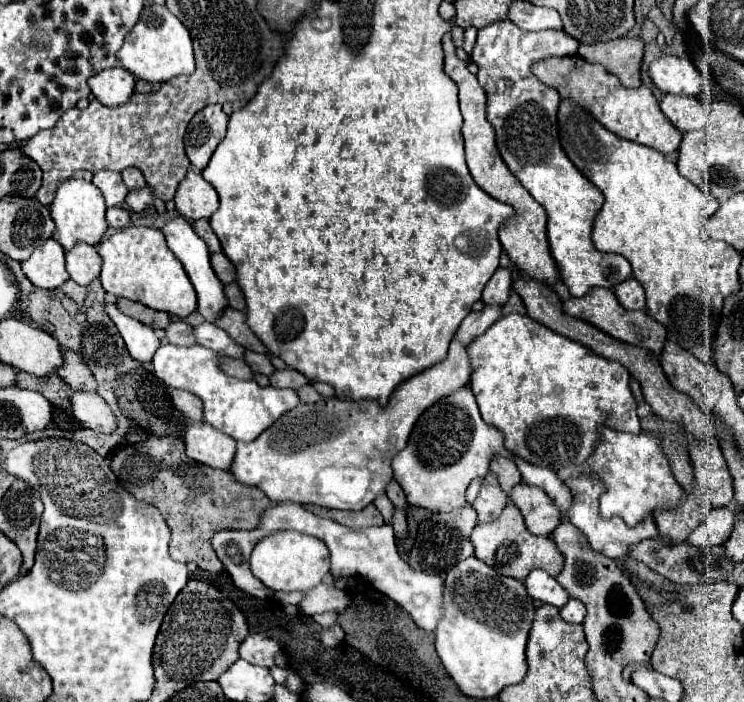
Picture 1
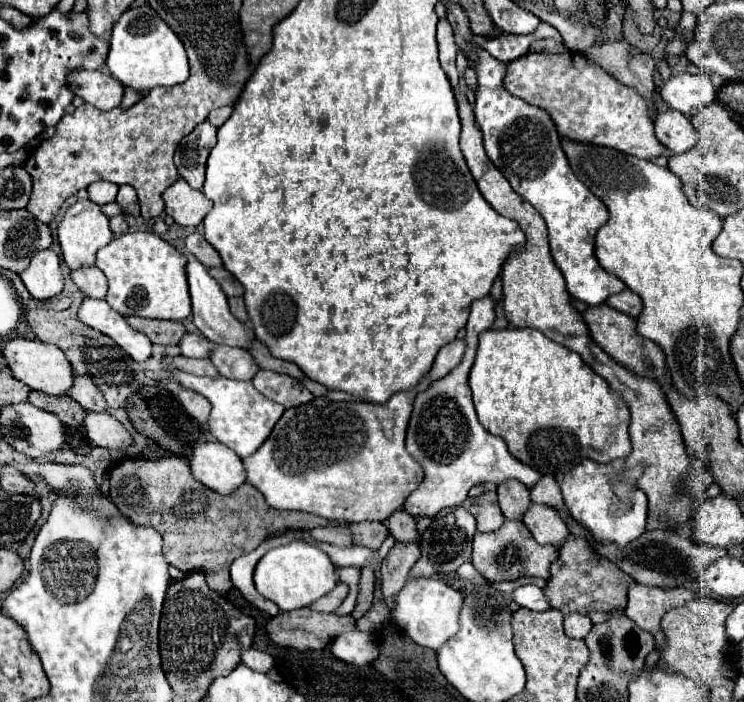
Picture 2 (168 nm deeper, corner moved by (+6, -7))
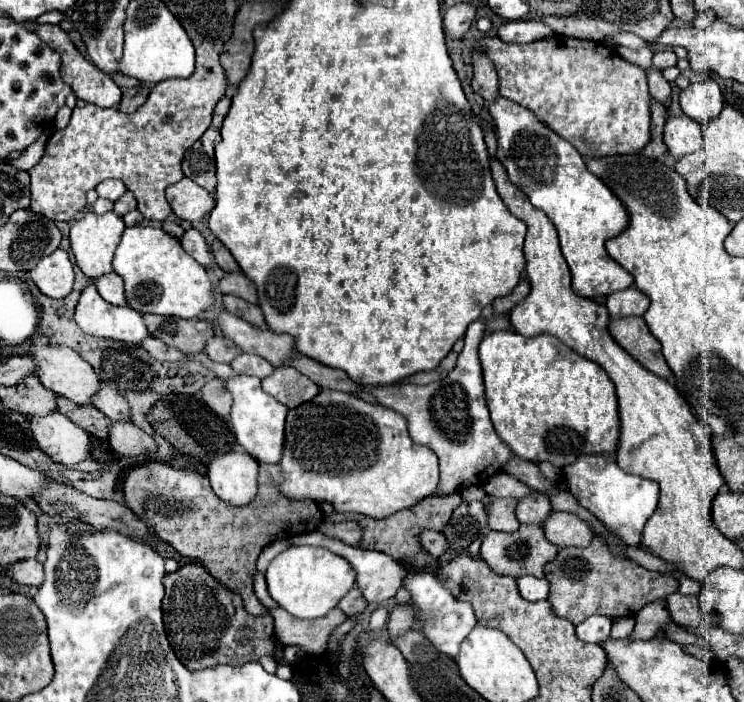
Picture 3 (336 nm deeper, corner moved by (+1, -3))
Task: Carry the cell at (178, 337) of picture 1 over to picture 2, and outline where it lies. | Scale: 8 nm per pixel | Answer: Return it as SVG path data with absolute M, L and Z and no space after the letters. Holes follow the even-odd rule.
M186 333L186 337L182 337L178 347L180 347L180 353L184 357L204 357L206 359L210 355L210 351L214 349L214 343L202 335Z

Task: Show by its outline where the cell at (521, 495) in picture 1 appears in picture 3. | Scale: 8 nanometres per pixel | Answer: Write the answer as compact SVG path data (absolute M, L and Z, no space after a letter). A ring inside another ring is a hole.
M553 511L549 519L543 523L545 537L557 547L587 547L595 537L595 531L587 521L571 515Z

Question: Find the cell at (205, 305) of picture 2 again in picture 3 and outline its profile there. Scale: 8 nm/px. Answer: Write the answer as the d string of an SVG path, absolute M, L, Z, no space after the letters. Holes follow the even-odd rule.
M221 309L217 315L217 325L237 347L267 359L273 367L287 367L289 361L297 355L293 337L277 335L269 329L257 329L247 321L227 313L225 309Z

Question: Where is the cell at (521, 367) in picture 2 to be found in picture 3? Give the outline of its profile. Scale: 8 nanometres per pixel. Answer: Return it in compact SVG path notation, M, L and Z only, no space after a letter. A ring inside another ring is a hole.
M515 331L487 335L481 341L479 357L491 421L517 457L565 467L579 455L615 453L619 439L615 385L599 365L583 359L551 335L523 337ZM561 429L567 431L565 437L561 437Z

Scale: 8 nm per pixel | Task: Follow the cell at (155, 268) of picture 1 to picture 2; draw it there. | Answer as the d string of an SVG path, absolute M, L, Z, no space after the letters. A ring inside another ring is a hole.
M136 231L112 239L96 253L96 267L108 279L108 305L120 315L138 315L150 319L182 321L190 315L192 303L188 295L184 255L156 233Z

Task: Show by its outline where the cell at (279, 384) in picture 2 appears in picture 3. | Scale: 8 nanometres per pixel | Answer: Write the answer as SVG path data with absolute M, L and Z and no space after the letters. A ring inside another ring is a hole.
M283 367L283 369L275 369L273 375L263 379L263 391L273 395L289 409L295 409L301 403L311 401L319 393L319 387L297 369Z

